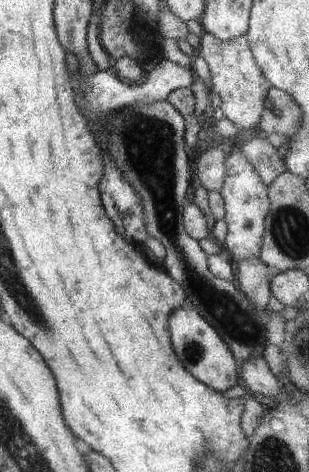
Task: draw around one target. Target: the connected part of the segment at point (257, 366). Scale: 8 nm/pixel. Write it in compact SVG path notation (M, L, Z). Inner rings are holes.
M260 355L243 360L241 378L241 384L248 392L258 392L278 402L276 396L281 392L280 386L278 386L275 374L272 374L270 367Z

